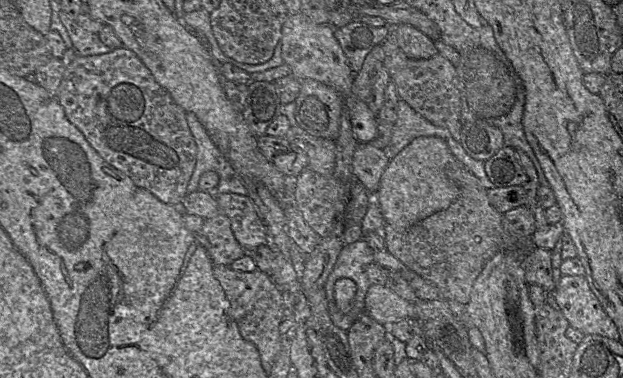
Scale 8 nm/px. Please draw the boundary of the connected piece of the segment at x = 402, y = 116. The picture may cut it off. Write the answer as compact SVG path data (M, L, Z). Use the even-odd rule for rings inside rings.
M399 100L396 113L397 120L393 127L390 142L386 148L383 149L390 160L393 159L402 149L404 149L418 137L435 136L444 139L447 144L450 144L448 139L454 139L447 129L432 124L403 100Z

